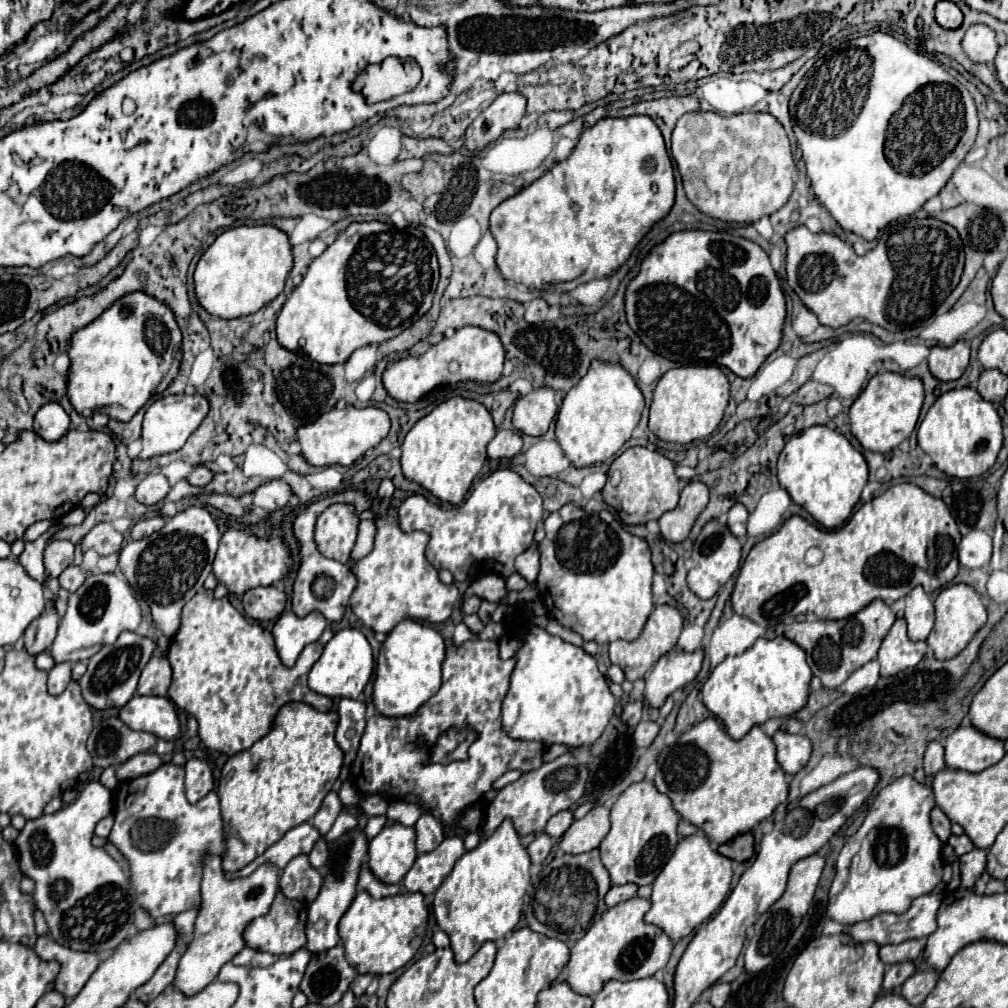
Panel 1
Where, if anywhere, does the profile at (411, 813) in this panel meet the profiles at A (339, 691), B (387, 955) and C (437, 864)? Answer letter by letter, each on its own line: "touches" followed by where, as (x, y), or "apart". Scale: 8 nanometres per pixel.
A: apart
B: apart
C: apart

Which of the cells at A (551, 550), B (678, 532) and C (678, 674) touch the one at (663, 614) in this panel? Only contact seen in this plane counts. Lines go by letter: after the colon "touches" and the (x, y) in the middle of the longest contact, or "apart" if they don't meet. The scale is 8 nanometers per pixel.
A: touches (638, 634)
B: apart
C: touches (656, 662)

